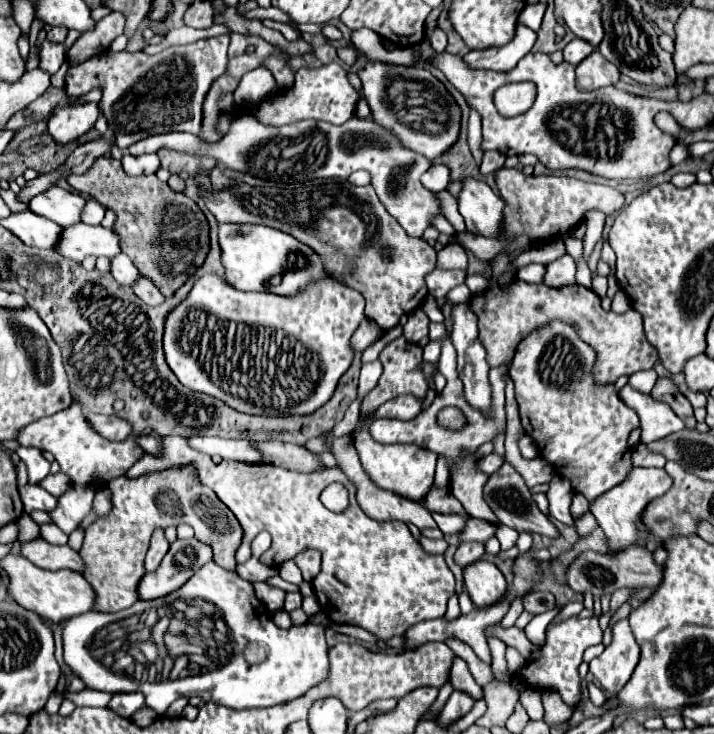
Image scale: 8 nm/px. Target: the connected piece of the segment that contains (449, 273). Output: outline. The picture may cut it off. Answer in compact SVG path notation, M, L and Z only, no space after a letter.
M437 267L429 273L425 282L428 291L435 298L444 298L454 287L465 282L467 272L465 270L439 270Z

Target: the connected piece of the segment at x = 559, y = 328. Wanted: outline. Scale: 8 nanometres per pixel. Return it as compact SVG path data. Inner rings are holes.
M551 322L533 330L525 340L521 340L509 370L515 382L515 398L519 404L523 430L533 438L539 454L555 466L557 474L565 476L571 482L573 490L577 494L583 494L589 502L627 478L631 470L627 438L639 426L635 412L619 400L615 384L599 384L595 380L595 360L595 350L589 348L589 344L585 344L569 324Z

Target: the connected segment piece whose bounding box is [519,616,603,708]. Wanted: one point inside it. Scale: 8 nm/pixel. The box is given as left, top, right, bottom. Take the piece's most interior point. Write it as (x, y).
(556, 669)

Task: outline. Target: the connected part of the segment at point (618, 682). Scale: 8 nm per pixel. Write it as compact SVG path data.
M619 620L613 626L611 644L603 650L599 658L593 658L589 662L589 670L599 680L601 688L609 696L615 696L631 678L637 660L639 660L639 646L631 634L629 622Z

